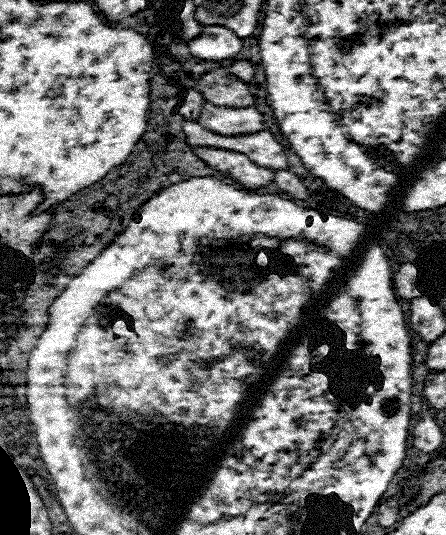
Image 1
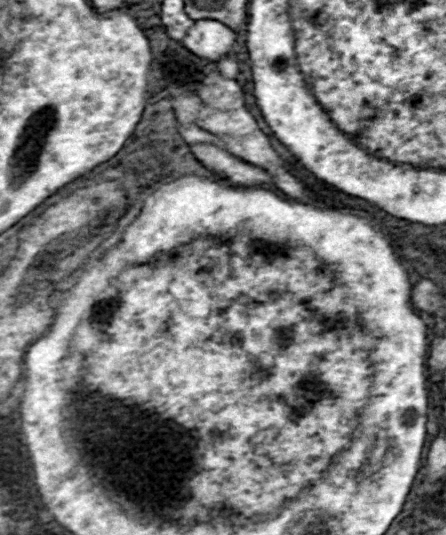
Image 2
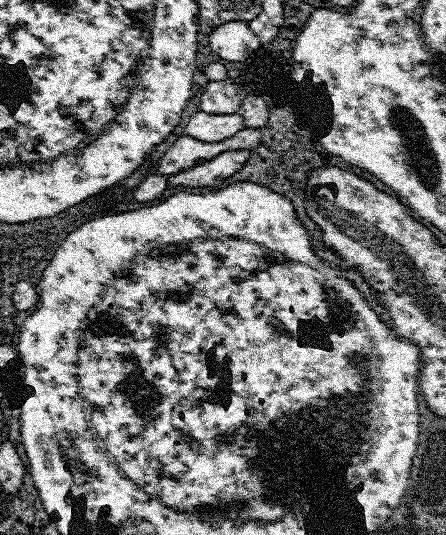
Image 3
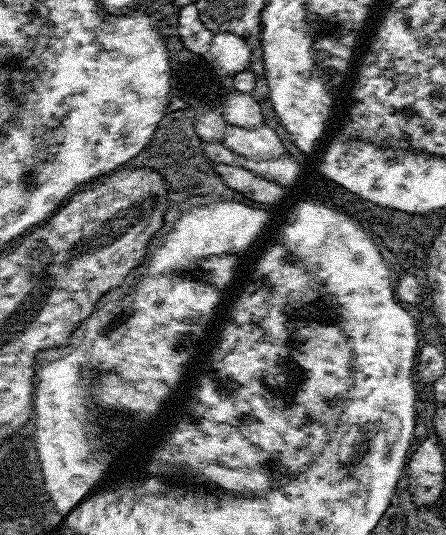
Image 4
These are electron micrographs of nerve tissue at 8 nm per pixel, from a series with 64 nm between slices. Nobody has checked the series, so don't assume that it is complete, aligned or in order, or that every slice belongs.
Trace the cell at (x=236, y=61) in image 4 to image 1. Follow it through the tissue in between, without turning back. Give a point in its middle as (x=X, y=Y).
(x=218, y=43)

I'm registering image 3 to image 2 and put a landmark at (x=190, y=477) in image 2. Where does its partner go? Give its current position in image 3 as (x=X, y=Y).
(x=255, y=477)

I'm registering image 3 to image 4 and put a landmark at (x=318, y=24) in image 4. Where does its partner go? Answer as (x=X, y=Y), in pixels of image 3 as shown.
(x=143, y=13)

